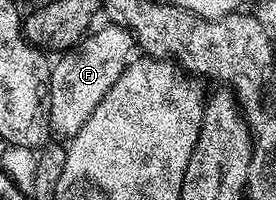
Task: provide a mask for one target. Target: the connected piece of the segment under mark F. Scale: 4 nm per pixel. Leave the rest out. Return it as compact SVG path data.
M104 24L101 30L93 29L79 46L61 53L57 57L60 58L57 62L55 59L54 65L51 67L52 75L48 81L48 124L55 137L57 134L58 137L64 138L60 140L70 140L79 132L82 124L86 124L86 120L90 120L94 108L98 108L98 104L102 104L106 92L110 92L110 88L114 88L118 76L122 76L122 72L127 68L133 57L132 50L134 51L134 39L127 28Z

